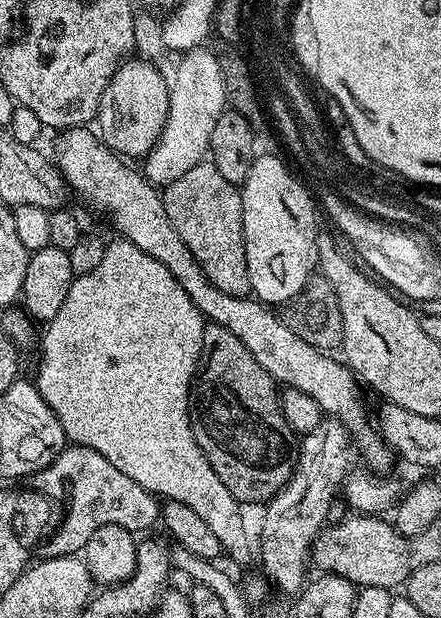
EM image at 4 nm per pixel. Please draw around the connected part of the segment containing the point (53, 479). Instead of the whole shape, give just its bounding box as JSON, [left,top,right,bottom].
[26,445,162,559]

